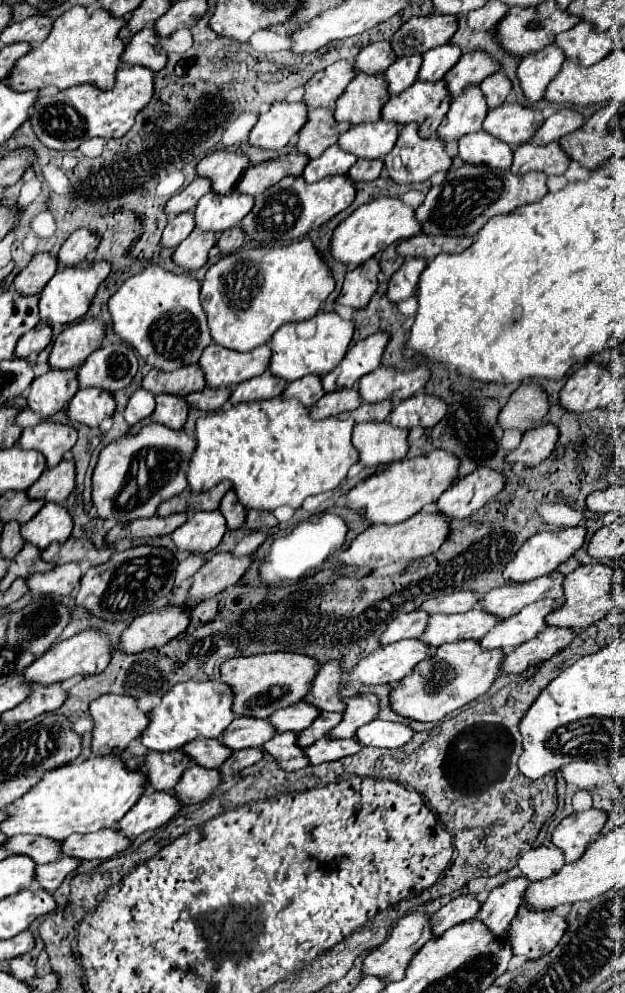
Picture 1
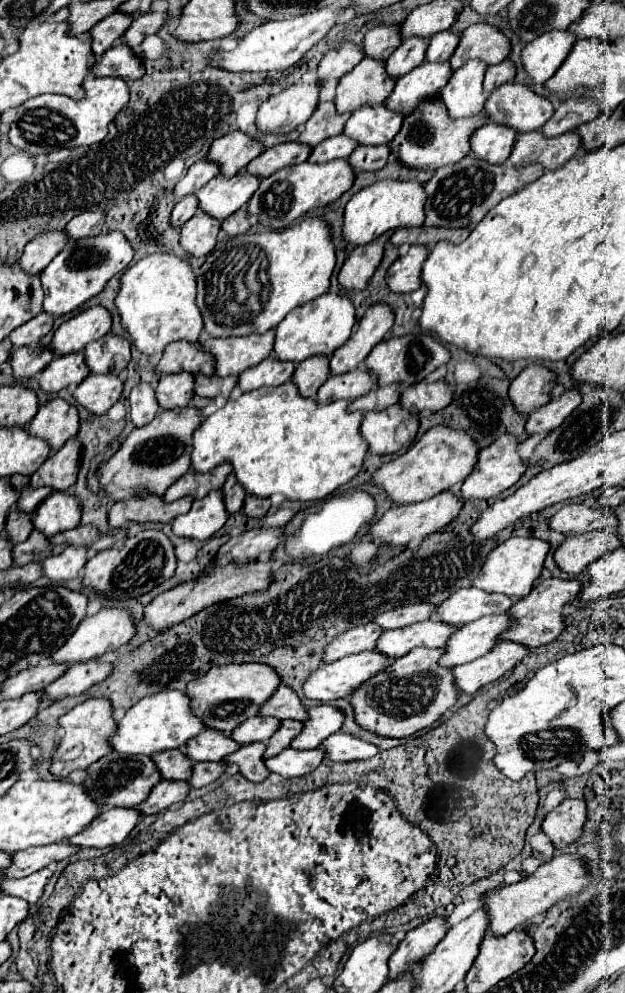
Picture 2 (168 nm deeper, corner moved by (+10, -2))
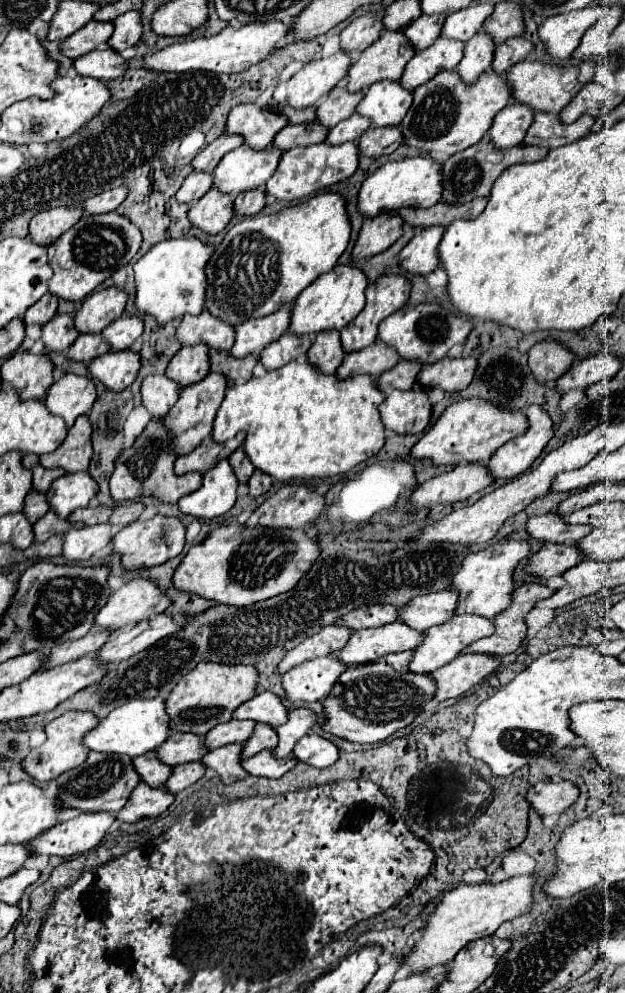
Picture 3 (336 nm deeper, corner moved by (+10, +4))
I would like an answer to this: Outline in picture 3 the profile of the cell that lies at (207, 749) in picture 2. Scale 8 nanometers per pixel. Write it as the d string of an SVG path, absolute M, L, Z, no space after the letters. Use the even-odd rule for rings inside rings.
M172 733L160 749L156 749L160 755L160 761L166 765L180 765L180 763L190 763L190 761L200 761L208 749L204 745L204 737L196 733Z

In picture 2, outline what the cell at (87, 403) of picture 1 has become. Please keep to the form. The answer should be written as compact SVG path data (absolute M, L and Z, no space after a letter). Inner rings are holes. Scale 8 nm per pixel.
M88 375L74 389L74 397L80 407L94 415L104 415L120 399L122 387L124 383L118 375Z

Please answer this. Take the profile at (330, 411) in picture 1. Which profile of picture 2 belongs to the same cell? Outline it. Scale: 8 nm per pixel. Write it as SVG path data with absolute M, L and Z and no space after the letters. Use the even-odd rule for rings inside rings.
M356 367L344 375L330 375L330 379L318 389L318 401L330 403L336 399L356 399L366 395L376 385L376 375L368 375L364 367Z

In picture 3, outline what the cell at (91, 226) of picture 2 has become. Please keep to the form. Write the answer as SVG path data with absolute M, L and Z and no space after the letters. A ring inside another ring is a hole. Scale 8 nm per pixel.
M116 187L116 189L110 189L110 191L98 193L96 197L86 199L82 209L90 215L102 215L102 213L116 211L116 207L126 199L126 193L128 193L126 187Z

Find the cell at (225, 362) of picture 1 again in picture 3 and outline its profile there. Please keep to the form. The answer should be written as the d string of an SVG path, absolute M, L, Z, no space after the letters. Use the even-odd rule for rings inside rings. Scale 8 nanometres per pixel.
M282 309L280 313L272 313L272 317L244 321L244 325L236 325L236 341L230 351L232 357L254 355L266 345L280 339L288 329L288 315L290 309Z

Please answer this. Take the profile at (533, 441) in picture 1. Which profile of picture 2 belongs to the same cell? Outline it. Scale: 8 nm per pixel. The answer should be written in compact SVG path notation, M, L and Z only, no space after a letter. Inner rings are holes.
M576 387L564 391L558 399L552 399L550 403L546 403L544 407L536 409L530 413L528 417L528 425L526 431L530 435L534 433L548 433L554 427L562 425L562 421L582 403L582 395Z

